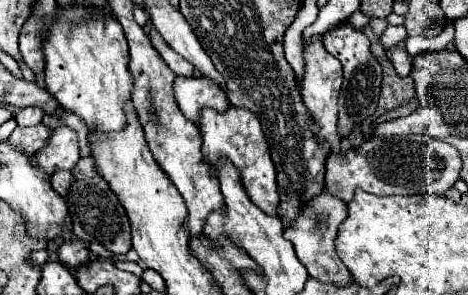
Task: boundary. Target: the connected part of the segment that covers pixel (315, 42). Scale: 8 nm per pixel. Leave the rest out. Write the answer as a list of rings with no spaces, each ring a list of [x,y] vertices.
[[[314,36],[310,40],[310,44],[308,44],[308,40],[304,40],[302,44],[304,44],[304,52],[302,52],[302,56],[304,56],[304,76],[302,76],[302,86],[300,86],[302,102],[320,126],[318,140],[326,140],[330,144],[332,152],[340,152],[342,142],[338,140],[336,122],[338,122],[338,92],[340,92],[340,86],[342,86],[342,64],[332,54],[326,52],[326,48],[322,44],[322,36]]]

